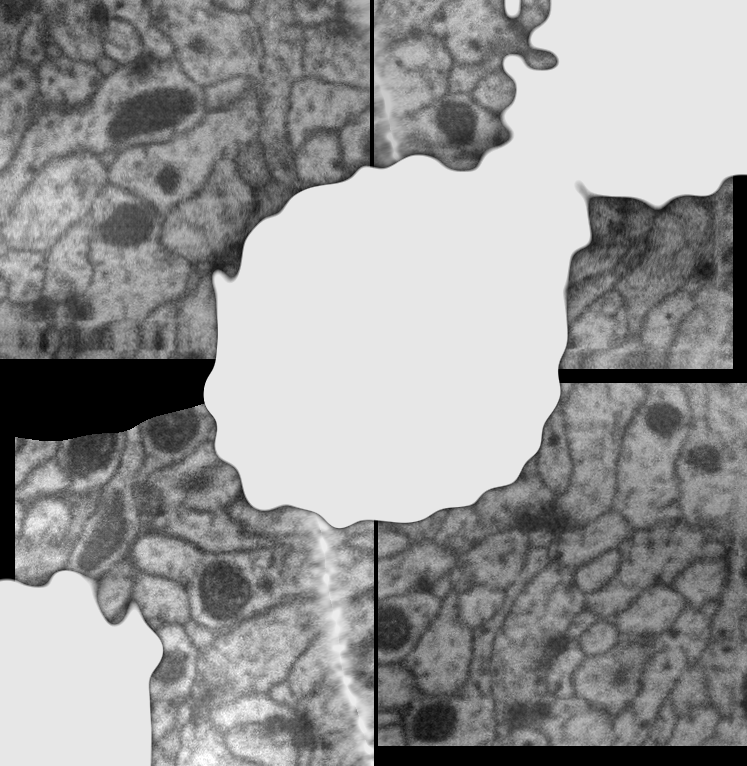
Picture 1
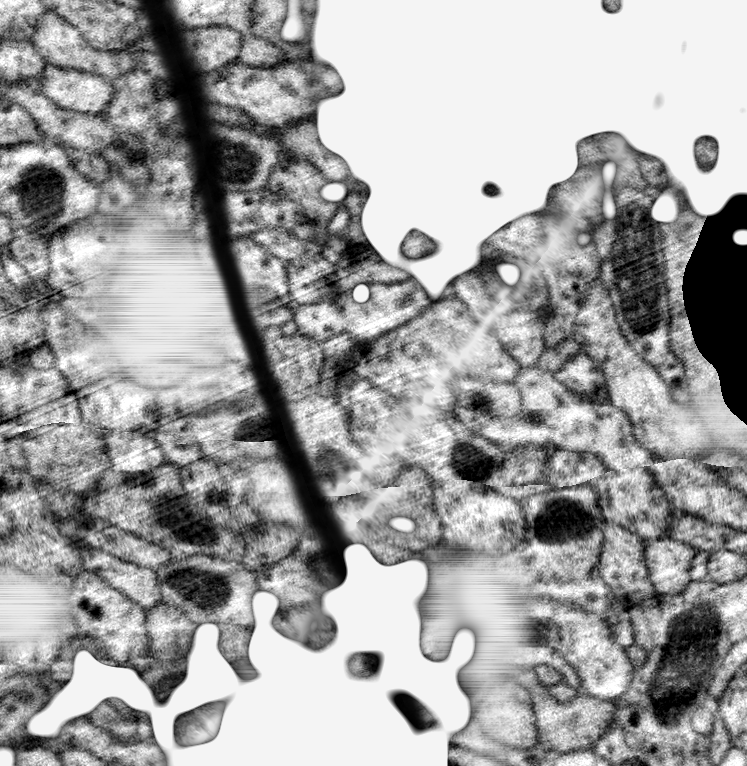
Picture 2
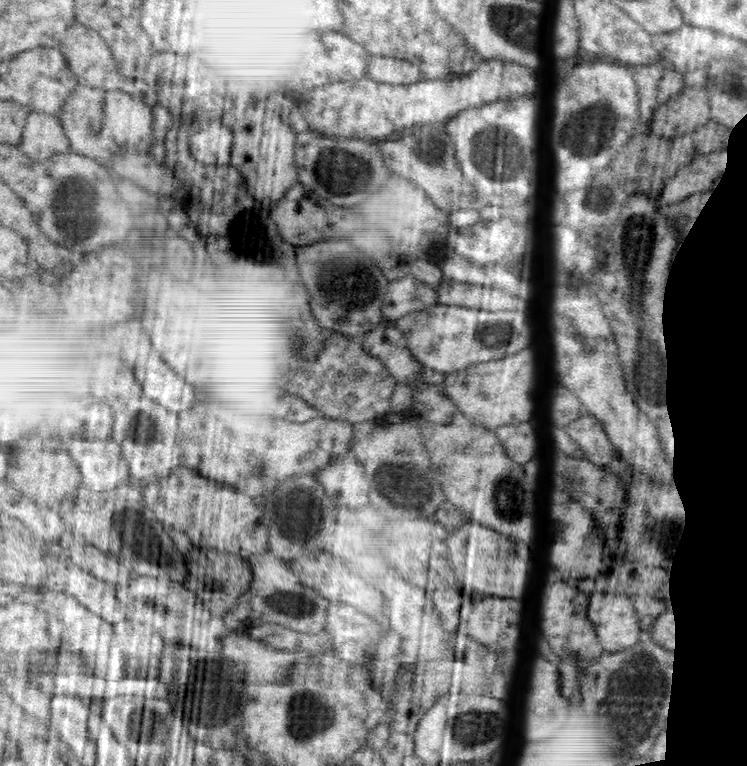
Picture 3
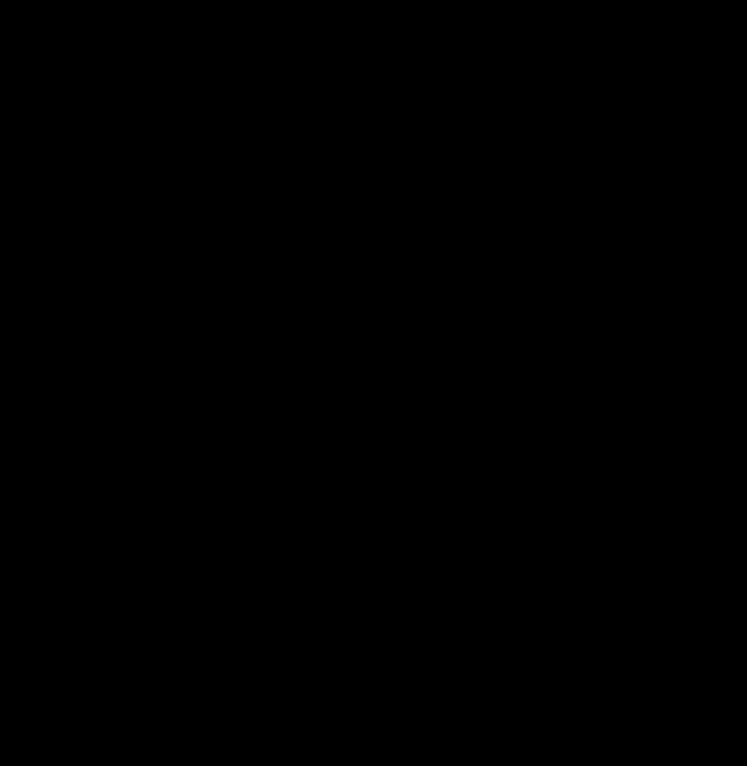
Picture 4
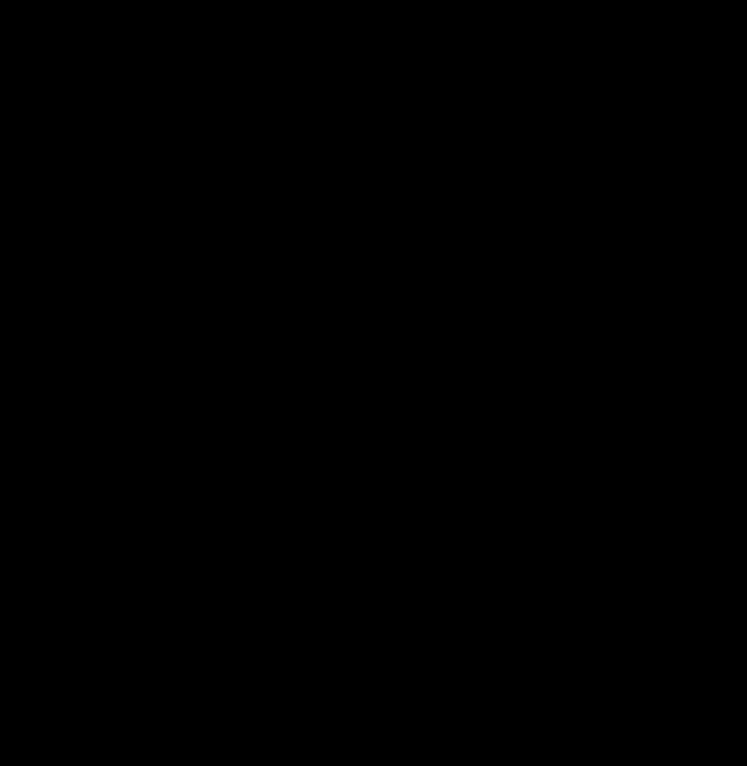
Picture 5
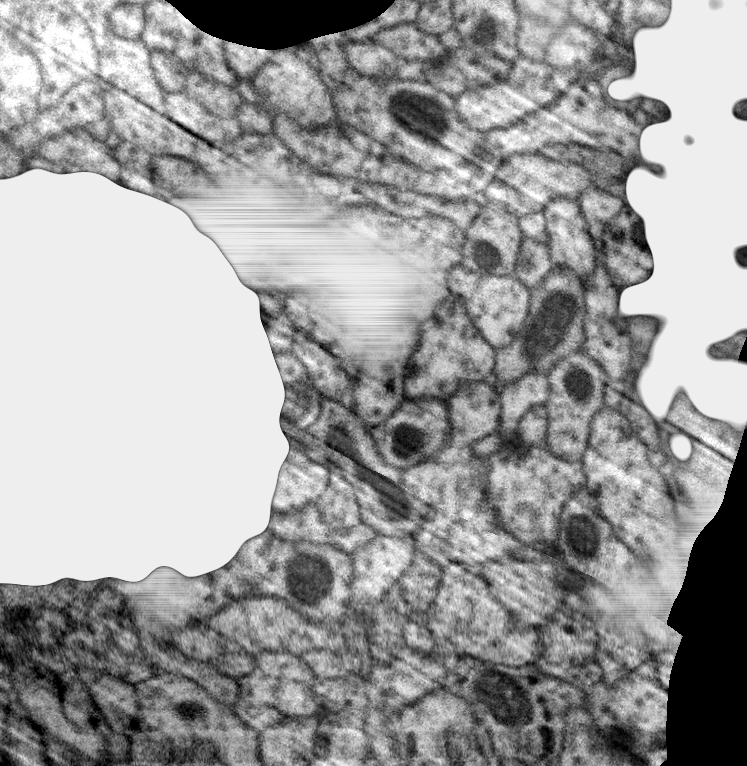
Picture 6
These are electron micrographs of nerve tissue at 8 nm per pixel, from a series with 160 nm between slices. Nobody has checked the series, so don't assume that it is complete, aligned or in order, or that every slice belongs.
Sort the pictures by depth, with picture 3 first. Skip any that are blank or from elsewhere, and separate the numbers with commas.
3, 2, 1, 6

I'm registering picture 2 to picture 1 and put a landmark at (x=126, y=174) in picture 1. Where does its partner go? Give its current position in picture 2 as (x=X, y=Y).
(x=519, y=467)

